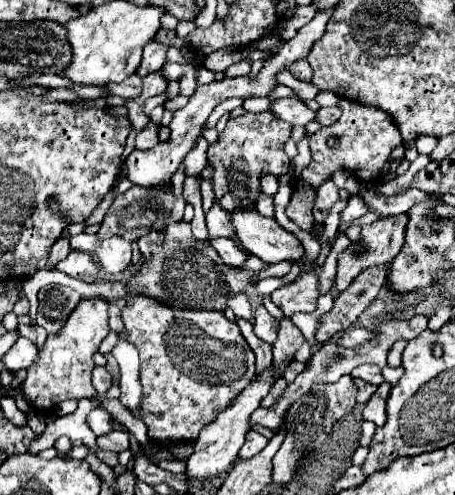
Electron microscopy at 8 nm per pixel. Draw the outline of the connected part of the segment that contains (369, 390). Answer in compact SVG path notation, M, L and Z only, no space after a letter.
M355 378L354 383L358 388L358 403L368 403L368 399L374 395L378 388L376 385L366 383L360 378Z

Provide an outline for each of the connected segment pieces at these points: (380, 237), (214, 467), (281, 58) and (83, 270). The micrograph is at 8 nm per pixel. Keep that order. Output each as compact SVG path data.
M396 215L396 217L378 219L378 221L374 221L374 223L366 225L366 227L362 227L358 239L352 241L352 243L338 255L338 261L336 261L338 273L336 273L336 293L334 293L334 299L336 299L338 293L342 293L342 291L354 281L354 277L356 277L362 269L368 269L368 267L374 267L374 265L388 265L388 263L398 255L398 251L400 251L402 245L404 245L406 223L408 223L408 215Z
M270 365L270 369L266 369L266 373L256 373L256 379L250 381L250 385L216 417L216 421L212 421L210 425L206 425L206 429L202 429L200 437L194 441L194 453L188 459L188 479L208 479L208 477L216 477L218 473L226 471L236 459L238 459L238 451L244 443L244 435L250 431L250 415L254 413L254 409L260 407L260 401L268 395L270 387L274 385L274 365Z
M332 9L328 11L322 11L322 13L316 13L316 17L304 25L294 39L290 39L288 43L284 43L280 47L280 51L264 61L264 69L258 73L256 79L248 79L248 77L236 77L236 79L222 79L222 81L212 81L208 85L200 85L196 89L196 93L190 97L188 105L178 109L174 113L174 119L170 123L170 129L172 129L172 135L170 135L170 141L168 143L158 143L156 147L148 149L148 151L132 151L128 161L126 161L126 171L128 171L128 179L132 181L132 185L142 185L144 189L150 189L150 187L162 187L162 185L170 185L172 181L172 175L178 171L182 159L186 157L186 153L194 147L196 139L200 137L200 129L202 125L206 123L208 115L212 113L212 109L222 103L224 99L230 99L230 97L268 97L268 93L278 85L276 83L276 75L280 71L284 71L290 63L294 63L296 59L300 57L306 57L308 51L312 49L314 41L320 39L324 35L324 29L326 29L326 23L332 15Z
M76 250L70 251L68 256L56 265L55 269L74 277L74 279L86 281L86 283L94 283L96 273L98 273L98 267L92 261L92 257L84 251Z

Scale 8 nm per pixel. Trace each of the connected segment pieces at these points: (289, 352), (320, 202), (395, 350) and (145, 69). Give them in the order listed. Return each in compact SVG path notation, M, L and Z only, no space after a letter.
M282 319L280 321L280 333L276 339L276 349L274 349L274 365L282 371L290 363L288 359L294 359L296 349L302 345L304 335L300 329L292 323L292 319Z
M326 179L316 193L316 201L313 206L313 216L316 221L324 221L328 217L328 209L340 199L338 195L338 187L334 185L332 179Z
M404 340L397 341L392 349L389 351L387 356L387 365L390 367L398 367L402 363L402 353L407 345Z
M150 41L150 45L146 45L144 55L142 55L142 63L138 67L138 75L146 77L152 71L158 71L166 61L166 47L158 41Z

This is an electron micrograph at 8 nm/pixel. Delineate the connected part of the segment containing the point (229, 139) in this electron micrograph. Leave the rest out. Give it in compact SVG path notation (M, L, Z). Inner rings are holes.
M246 113L242 117L232 117L226 123L226 129L218 133L218 143L210 145L206 151L208 165L214 169L214 197L226 213L232 213L234 209L254 209L260 195L262 175L288 173L290 157L284 153L284 145L290 139L290 133L292 127L274 117L274 113ZM244 161L248 163L248 167L244 167Z

